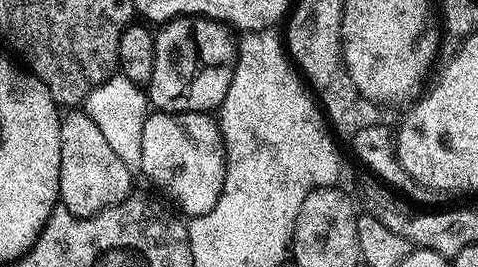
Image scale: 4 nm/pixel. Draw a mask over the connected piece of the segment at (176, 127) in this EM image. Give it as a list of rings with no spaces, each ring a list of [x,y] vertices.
[[[156,110],[148,114],[145,130],[141,132],[141,165],[138,170],[147,174],[180,207],[178,210],[184,216],[204,215],[217,205],[226,168],[227,149],[223,146],[223,134],[210,114]]]

